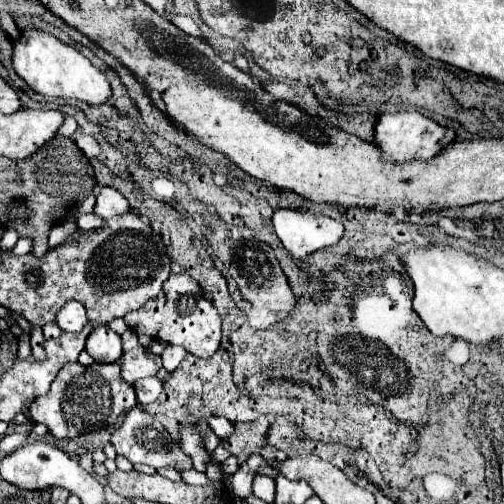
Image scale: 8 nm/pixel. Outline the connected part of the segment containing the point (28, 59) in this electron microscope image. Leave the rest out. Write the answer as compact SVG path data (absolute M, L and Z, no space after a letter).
M28 26L20 38L12 42L12 66L16 74L38 94L50 98L76 98L88 104L104 104L110 100L112 90L102 70L82 56L74 46L64 44L50 32Z

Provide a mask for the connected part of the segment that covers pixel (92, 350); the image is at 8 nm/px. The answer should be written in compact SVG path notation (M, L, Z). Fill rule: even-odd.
M96 324L86 340L86 352L96 362L106 362L106 364L118 362L122 358L120 336L116 332L112 332L108 326Z

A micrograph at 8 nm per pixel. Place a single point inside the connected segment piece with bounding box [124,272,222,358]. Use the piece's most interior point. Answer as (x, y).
(182, 316)

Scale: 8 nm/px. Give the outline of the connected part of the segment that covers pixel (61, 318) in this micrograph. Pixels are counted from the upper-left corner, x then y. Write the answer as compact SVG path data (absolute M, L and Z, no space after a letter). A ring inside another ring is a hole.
M70 300L66 302L60 312L56 314L56 324L60 326L60 330L64 332L80 332L82 326L88 322L86 318L86 310L80 302L76 300Z

